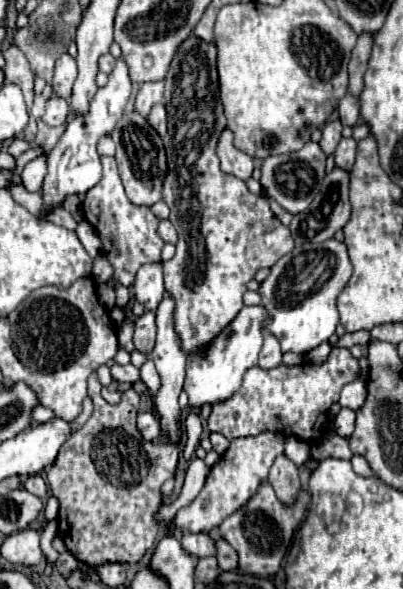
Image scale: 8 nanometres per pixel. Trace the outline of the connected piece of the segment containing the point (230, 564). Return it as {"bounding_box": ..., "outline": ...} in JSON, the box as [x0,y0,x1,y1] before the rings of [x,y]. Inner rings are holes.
{"bounding_box":[217,538,239,572],"outline":[[[223,538],[217,540],[217,560],[219,560],[219,566],[223,572],[233,572],[239,568],[237,552]]]}

